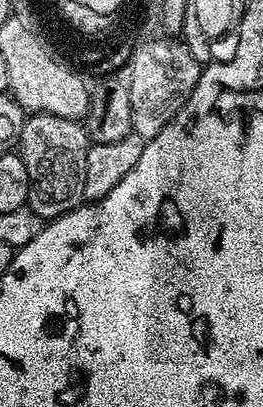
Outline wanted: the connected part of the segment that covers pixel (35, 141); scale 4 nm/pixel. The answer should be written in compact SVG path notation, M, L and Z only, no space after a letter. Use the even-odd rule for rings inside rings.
M32 113L24 119L22 130L17 137L18 144L17 154L24 162L29 177L28 207L45 222L55 220L79 207L84 201L85 165L91 145L91 139L87 135L86 129L78 121L59 118L56 115Z

